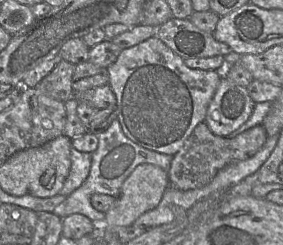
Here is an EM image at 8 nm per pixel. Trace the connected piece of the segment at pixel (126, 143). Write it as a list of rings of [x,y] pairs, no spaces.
[[[116,118],[113,119],[108,128],[99,133],[97,137],[98,147],[91,153],[91,168],[87,179],[78,189],[66,196],[64,201],[57,205],[53,211],[53,213],[61,219],[72,214],[82,214],[94,223],[94,228],[96,228],[96,224],[104,222],[105,213],[96,210],[91,205],[90,198],[93,194],[103,194],[117,198],[121,193],[124,181],[137,166],[141,164],[152,164],[167,172],[172,160],[171,155],[165,155],[143,148],[128,139]]]

